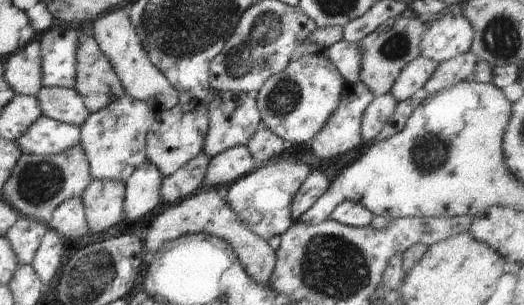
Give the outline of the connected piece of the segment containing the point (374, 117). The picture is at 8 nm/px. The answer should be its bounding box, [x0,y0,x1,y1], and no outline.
[361,93,397,142]

